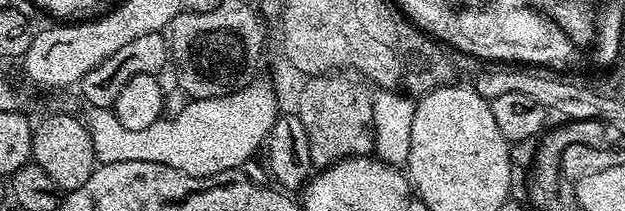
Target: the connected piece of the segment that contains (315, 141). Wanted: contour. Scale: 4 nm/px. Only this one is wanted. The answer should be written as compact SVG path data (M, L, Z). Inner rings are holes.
M341 74L310 77L299 94L295 115L301 118L309 143L312 167L322 170L350 156L370 155L374 151L374 128L372 126L372 102L368 93L359 92L348 77Z

